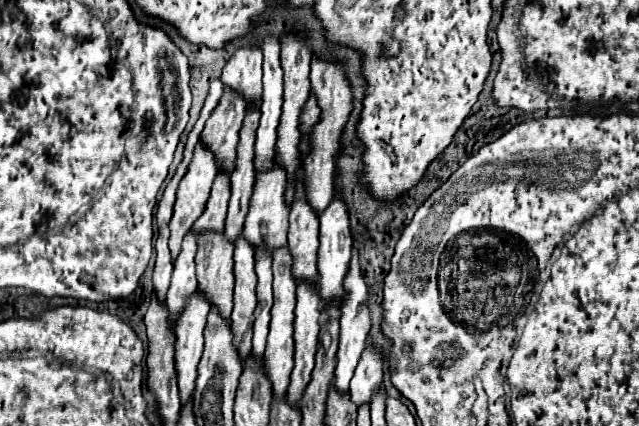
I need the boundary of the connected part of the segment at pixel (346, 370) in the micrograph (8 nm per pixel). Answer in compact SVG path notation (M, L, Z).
M354 245L354 257L350 261L350 301L346 301L346 309L342 309L342 317L340 317L340 347L338 347L338 365L336 365L336 379L334 379L334 387L342 395L348 393L350 379L366 347L366 339L370 331L370 311L366 307L366 299L368 299L368 287L362 279L360 265L358 265L358 247Z

